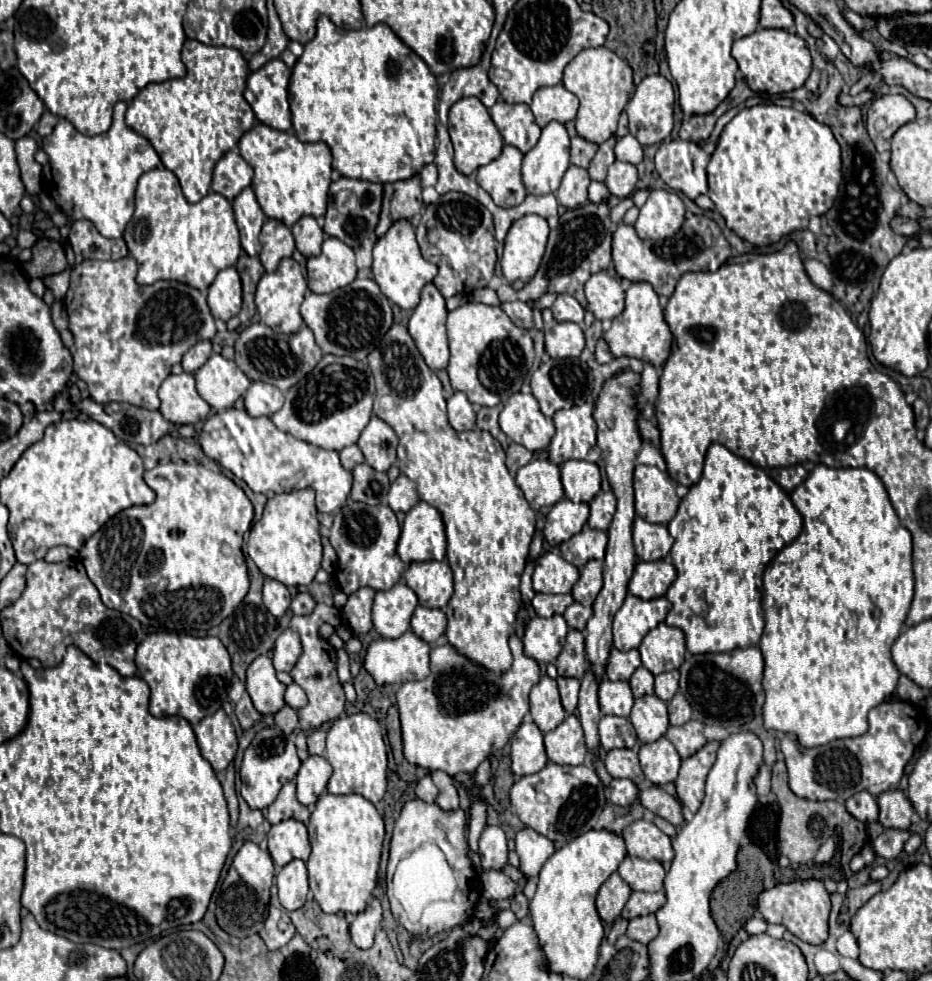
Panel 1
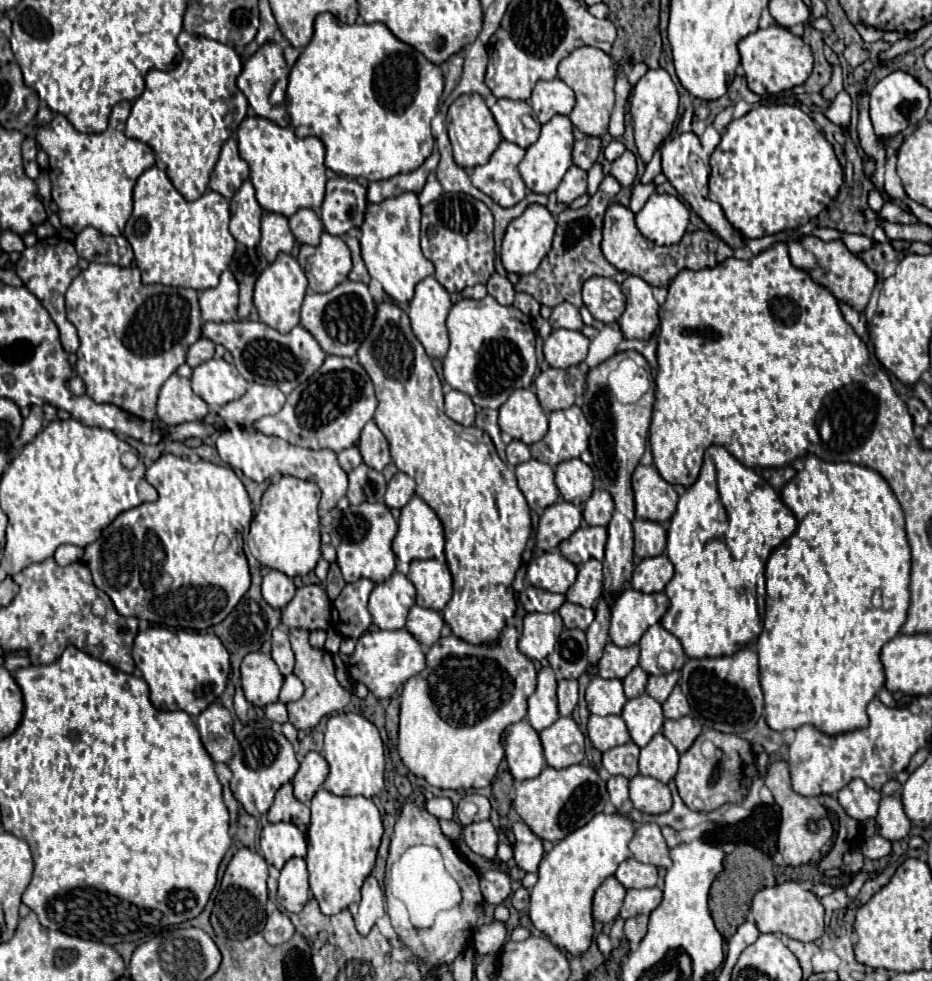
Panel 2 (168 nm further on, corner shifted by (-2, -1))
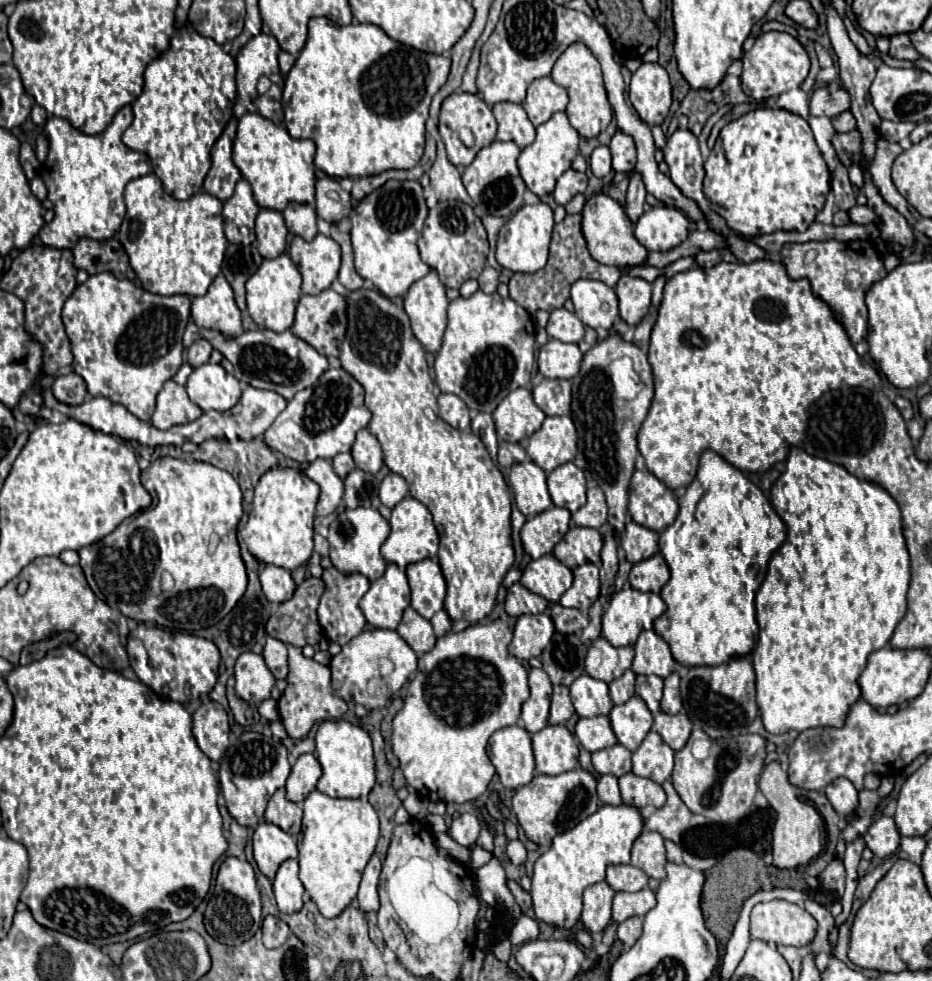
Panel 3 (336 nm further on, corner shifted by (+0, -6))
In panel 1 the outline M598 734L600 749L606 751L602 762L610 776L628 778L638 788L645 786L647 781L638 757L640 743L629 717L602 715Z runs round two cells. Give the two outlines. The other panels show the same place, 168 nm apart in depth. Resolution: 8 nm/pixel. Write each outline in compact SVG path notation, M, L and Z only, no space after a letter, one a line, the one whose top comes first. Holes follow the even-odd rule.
M602 715L599 720L598 734L600 749L604 751L633 748L638 743L635 727L629 721L629 717Z
M637 743L633 748L618 748L606 751L602 762L613 779L628 778L628 780L632 780L638 788L647 784L639 763L639 749L640 743Z

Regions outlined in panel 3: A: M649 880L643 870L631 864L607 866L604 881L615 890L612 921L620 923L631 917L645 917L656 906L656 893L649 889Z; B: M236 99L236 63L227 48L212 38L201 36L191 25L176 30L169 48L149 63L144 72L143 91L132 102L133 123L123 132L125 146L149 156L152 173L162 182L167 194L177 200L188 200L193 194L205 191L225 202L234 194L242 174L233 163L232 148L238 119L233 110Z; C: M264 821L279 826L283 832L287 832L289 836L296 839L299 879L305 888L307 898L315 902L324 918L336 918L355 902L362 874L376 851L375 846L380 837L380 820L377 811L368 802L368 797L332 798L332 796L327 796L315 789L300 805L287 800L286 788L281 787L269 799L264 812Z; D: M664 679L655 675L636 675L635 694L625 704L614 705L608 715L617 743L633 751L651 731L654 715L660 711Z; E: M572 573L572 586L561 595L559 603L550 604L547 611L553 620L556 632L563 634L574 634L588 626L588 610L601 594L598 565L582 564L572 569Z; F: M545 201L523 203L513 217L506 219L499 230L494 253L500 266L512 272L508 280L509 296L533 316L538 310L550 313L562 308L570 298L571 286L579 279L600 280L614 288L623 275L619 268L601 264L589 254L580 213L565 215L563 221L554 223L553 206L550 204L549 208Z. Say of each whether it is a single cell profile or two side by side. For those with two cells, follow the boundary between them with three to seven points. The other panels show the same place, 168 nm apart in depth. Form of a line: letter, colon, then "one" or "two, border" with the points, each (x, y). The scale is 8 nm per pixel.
A: two, border (647, 887), (645, 886), (636, 891), (615, 891)
B: two, border (235, 114), (228, 120), (210, 147), (210, 167), (204, 176), (201, 186), (202, 190)
C: two, border (302, 805), (303, 813), (297, 839)
D: two, border (636, 695), (643, 700), (653, 715)
E: two, border (559, 603), (568, 607), (576, 607), (586, 615)
F: two, border (554, 223), (551, 230), (547, 260), (543, 267), (537, 271), (516, 271), (512, 273)

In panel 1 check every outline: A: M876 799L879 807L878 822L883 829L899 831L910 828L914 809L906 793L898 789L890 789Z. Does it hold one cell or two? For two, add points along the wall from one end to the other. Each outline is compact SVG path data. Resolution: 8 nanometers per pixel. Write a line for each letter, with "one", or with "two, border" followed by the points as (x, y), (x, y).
A: one

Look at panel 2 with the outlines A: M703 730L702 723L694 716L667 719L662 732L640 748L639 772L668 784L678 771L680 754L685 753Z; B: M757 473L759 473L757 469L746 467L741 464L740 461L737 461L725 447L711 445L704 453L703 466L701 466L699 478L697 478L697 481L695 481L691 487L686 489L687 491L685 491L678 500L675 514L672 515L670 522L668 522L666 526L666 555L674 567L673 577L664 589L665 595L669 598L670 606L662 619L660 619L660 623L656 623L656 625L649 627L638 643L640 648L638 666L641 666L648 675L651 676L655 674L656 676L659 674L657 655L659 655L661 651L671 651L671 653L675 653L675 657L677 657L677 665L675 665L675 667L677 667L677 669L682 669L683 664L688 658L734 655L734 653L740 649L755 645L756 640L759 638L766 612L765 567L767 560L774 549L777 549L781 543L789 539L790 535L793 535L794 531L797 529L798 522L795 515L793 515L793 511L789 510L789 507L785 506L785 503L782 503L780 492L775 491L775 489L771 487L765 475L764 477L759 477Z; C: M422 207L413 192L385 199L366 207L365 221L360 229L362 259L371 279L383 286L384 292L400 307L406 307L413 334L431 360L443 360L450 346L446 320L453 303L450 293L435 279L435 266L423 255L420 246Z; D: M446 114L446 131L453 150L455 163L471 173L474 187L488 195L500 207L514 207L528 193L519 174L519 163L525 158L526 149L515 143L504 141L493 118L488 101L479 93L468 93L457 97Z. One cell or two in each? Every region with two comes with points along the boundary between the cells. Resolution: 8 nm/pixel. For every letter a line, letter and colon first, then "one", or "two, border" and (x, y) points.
A: two, border (662, 731), (662, 734), (680, 753)
B: two, border (659, 623), (679, 641), (687, 658)
C: two, border (433, 276), (425, 276), (414, 287), (412, 298), (406, 307)
D: two, border (503, 141), (496, 147), (486, 162), (475, 166), (470, 172)

